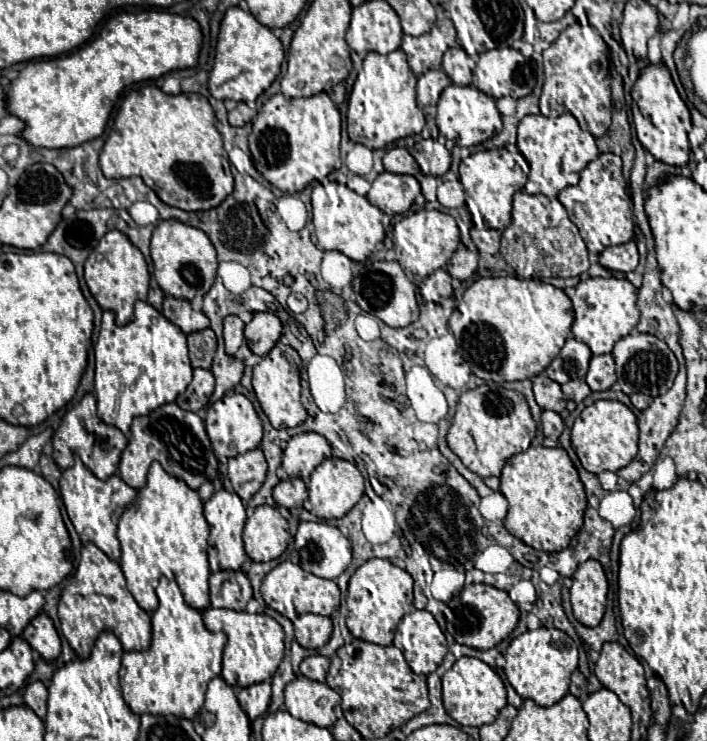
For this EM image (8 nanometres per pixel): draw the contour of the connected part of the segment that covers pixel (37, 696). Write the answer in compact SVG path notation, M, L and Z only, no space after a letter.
M36 681L36 683L30 683L24 691L24 701L26 705L40 717L44 719L46 717L46 699L48 699L48 689L44 683Z

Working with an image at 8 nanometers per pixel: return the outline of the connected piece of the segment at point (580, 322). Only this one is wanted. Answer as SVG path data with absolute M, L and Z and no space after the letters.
M586 277L576 285L574 303L574 339L586 343L594 355L612 353L618 339L630 335L640 319L636 305L636 287L626 277Z

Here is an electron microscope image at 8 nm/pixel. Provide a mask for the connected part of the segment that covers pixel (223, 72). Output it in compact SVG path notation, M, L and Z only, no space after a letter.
M230 7L222 21L222 31L216 45L216 61L210 71L208 89L216 99L244 101L252 105L278 77L284 61L284 49L280 39L264 25L260 25L250 13L240 7Z

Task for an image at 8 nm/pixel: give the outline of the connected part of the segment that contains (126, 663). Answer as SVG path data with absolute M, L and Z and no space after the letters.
M166 577L160 579L160 585L156 589L158 595L158 609L152 613L152 645L148 651L130 651L122 657L122 669L120 669L120 685L126 705L136 715L174 715L180 719L192 719L204 705L204 695L208 681L220 675L222 669L222 651L226 645L224 633L212 633L204 627L200 611L186 605L182 591L178 585Z

